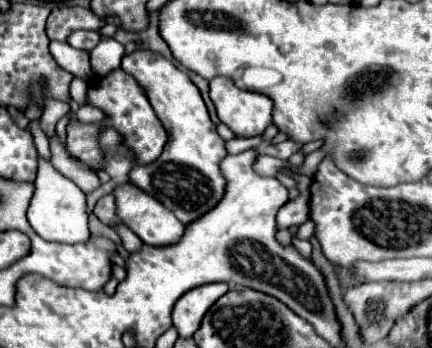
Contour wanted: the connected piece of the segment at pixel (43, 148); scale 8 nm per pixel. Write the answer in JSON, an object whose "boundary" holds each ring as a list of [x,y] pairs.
{"boundary":[[[39,120],[31,121],[29,131],[33,135],[34,143],[39,156],[41,156],[46,160],[50,160],[51,152],[50,152],[48,138],[41,130],[39,125]]]}

